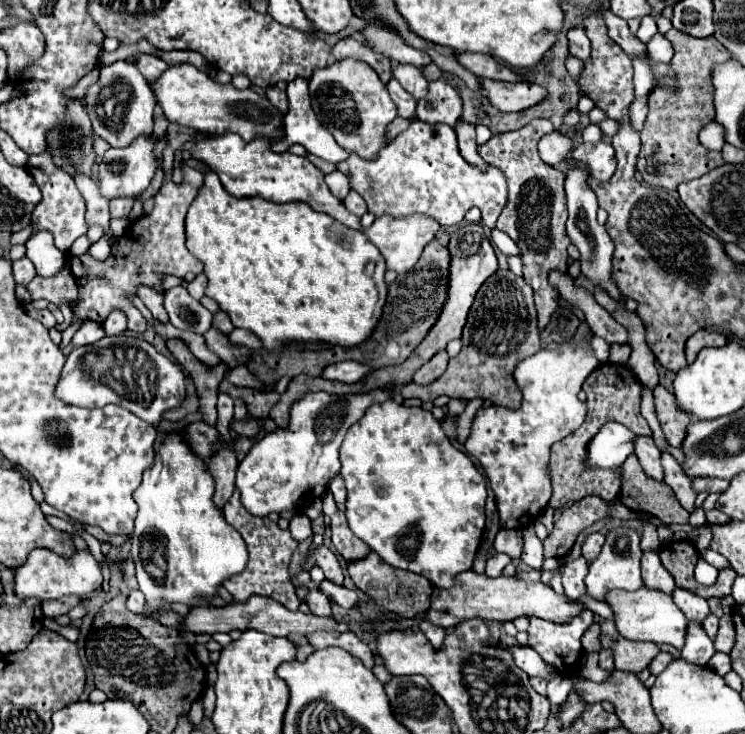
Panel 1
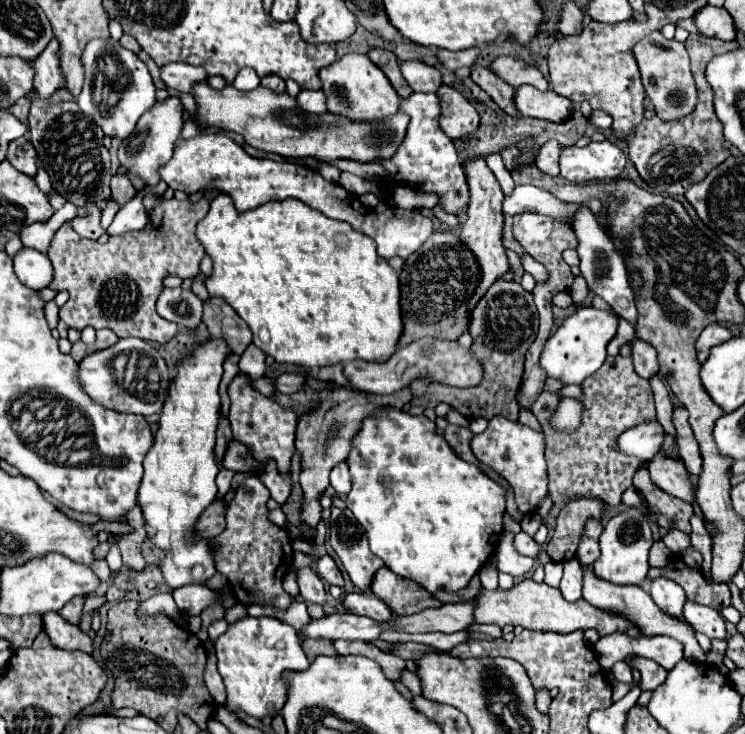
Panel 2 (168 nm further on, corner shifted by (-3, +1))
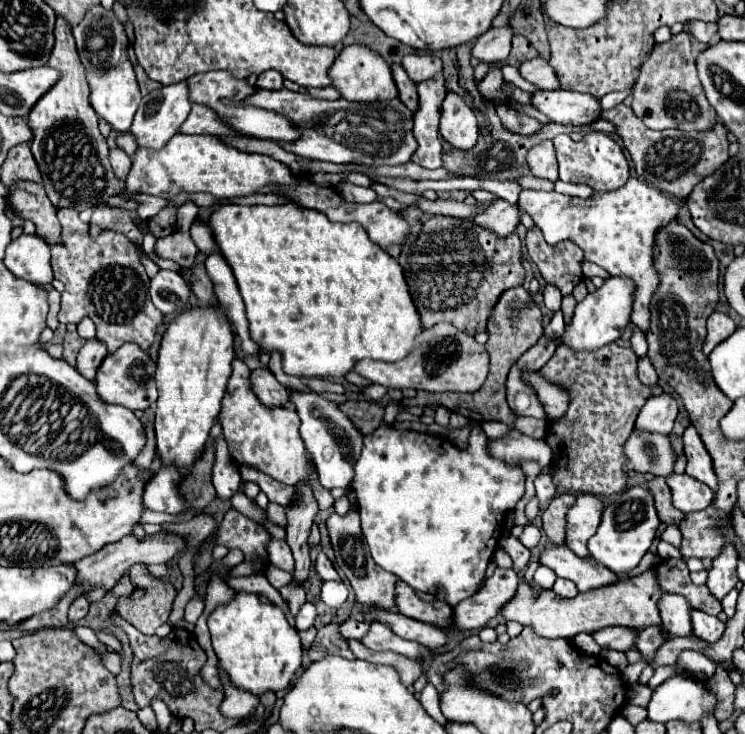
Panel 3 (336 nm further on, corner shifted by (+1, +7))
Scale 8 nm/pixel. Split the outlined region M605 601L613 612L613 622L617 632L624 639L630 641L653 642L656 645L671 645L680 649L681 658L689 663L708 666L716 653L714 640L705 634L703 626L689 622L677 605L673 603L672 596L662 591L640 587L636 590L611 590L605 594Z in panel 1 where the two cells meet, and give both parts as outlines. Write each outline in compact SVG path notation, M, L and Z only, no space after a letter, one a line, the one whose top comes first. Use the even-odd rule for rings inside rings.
M643 586L636 590L611 590L602 601L611 607L615 628L624 639L653 642L658 646L667 644L680 650L685 646L689 620L673 603L672 596Z
M689 622L685 646L682 647L680 653L681 658L689 663L708 666L714 653L716 653L714 640L705 634L703 626Z

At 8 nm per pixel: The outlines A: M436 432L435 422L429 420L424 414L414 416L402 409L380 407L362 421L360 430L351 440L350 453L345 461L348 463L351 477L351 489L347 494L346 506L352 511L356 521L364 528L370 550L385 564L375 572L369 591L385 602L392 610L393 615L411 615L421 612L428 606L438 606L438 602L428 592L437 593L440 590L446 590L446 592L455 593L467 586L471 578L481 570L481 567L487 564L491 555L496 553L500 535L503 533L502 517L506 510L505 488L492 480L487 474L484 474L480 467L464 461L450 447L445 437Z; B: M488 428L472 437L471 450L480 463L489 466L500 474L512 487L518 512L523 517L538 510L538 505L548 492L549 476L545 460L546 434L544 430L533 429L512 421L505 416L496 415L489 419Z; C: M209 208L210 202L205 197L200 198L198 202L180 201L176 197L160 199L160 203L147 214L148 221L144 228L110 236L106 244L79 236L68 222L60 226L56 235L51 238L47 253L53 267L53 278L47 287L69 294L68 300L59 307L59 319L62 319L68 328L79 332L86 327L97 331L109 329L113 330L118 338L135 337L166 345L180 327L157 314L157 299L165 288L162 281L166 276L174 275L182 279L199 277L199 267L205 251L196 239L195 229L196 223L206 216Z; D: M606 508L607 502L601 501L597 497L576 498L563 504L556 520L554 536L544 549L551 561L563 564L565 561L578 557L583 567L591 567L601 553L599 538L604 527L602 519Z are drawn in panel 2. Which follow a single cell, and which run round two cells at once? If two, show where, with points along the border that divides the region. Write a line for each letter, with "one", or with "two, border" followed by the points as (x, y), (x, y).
A: two, border (385, 566), (403, 577), (409, 577), (428, 591)
B: one
C: one
D: two, border (601, 522), (591, 518), (585, 524), (577, 544), (576, 556)

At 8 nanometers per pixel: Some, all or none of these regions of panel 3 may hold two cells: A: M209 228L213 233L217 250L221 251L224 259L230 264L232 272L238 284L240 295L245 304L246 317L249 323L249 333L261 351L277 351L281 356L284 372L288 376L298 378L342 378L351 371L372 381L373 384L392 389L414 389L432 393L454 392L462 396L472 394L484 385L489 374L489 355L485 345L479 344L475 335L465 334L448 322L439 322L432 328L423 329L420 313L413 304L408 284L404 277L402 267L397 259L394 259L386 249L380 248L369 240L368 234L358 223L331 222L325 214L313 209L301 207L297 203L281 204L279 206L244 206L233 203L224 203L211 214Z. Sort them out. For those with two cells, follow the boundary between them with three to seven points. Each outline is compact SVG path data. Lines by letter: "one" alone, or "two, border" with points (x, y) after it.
A: two, border (423, 329), (414, 338), (411, 351), (398, 361), (365, 358), (359, 361), (353, 370)

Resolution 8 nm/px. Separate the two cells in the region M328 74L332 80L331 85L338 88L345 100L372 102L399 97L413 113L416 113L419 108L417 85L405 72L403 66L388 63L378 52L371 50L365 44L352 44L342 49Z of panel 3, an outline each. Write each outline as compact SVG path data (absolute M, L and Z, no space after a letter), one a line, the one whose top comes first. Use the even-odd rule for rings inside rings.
M352 44L342 49L328 74L332 80L331 85L338 88L345 100L372 102L399 97L398 87L396 87L392 75L391 63L388 63L378 52L371 50L365 44Z
M391 64L392 75L398 87L399 99L413 113L419 108L419 96L417 93L417 85L405 72L402 65Z

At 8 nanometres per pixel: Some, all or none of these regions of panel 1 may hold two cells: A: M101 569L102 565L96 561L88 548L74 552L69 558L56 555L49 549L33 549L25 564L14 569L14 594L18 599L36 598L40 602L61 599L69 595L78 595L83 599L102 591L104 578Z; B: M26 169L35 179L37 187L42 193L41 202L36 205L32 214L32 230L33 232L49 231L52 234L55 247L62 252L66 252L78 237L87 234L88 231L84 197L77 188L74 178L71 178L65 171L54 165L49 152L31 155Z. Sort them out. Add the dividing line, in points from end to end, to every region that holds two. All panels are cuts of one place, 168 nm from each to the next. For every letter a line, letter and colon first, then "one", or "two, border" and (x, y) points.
A: one
B: one

